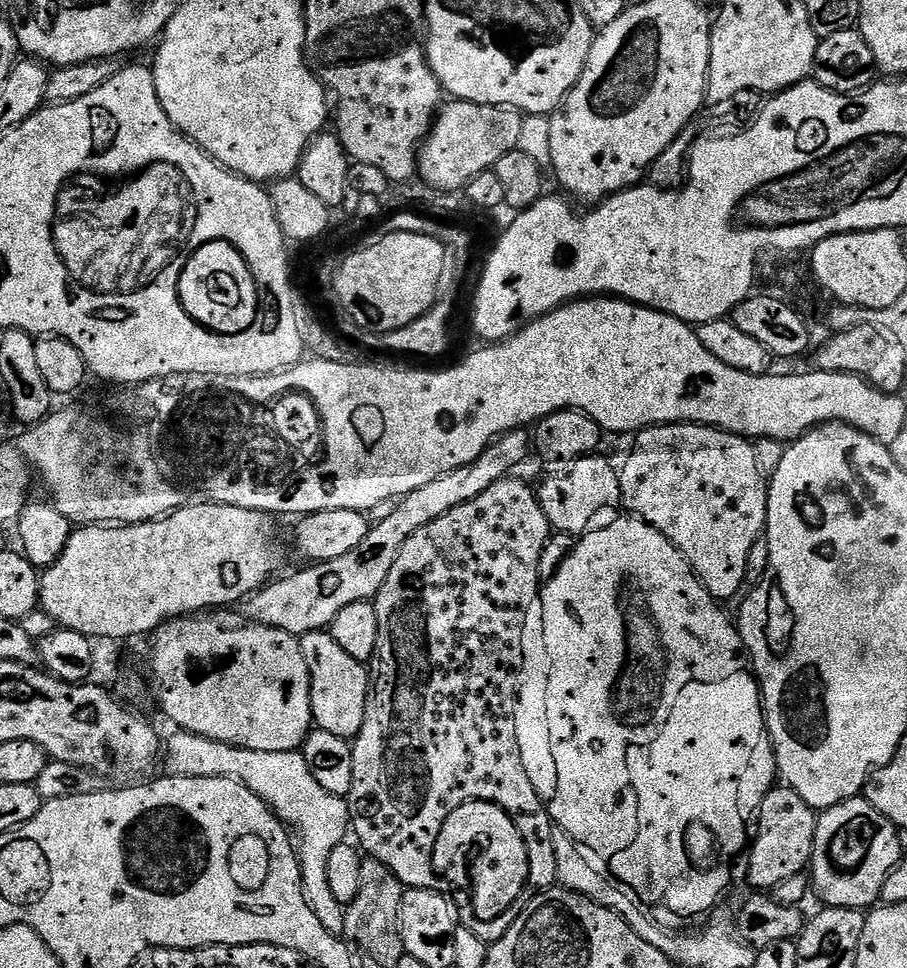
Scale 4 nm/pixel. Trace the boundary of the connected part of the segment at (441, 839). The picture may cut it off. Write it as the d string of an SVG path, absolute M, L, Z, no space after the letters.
M471 800L442 826L433 850L433 870L441 878L465 876L472 887L472 912L476 920L490 921L504 914L527 886L528 854L524 835L512 817L488 800Z

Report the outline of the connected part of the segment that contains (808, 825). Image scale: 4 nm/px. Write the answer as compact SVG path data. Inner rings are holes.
M787 786L770 788L758 811L760 829L757 832L755 829L754 839L747 853L748 880L756 887L753 889L774 889L782 882L786 882L786 878L801 875L811 865L817 819L817 809L811 808L793 788Z

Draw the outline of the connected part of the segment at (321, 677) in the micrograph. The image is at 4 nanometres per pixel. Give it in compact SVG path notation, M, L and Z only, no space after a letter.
M331 631L307 632L299 637L299 642L312 679L312 719L315 727L321 732L338 734L338 738L351 741L362 730L366 718L369 669L350 658L350 654L334 642Z

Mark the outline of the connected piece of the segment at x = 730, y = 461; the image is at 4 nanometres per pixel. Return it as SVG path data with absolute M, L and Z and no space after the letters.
M658 424L654 428L646 428L643 432L635 433L636 445L632 448L632 453L628 456L624 468L619 469L620 473L620 494L623 507L628 507L627 511L638 520L644 520L654 530L658 530L668 539L672 545L686 558L689 566L695 570L696 575L707 586L708 592L717 602L725 602L731 596L741 595L740 587L745 587L748 574L748 559L750 550L759 536L765 535L768 523L768 480L765 469L759 460L756 452L756 445L751 439L736 436L733 432L724 432L721 428L711 428L709 424Z

